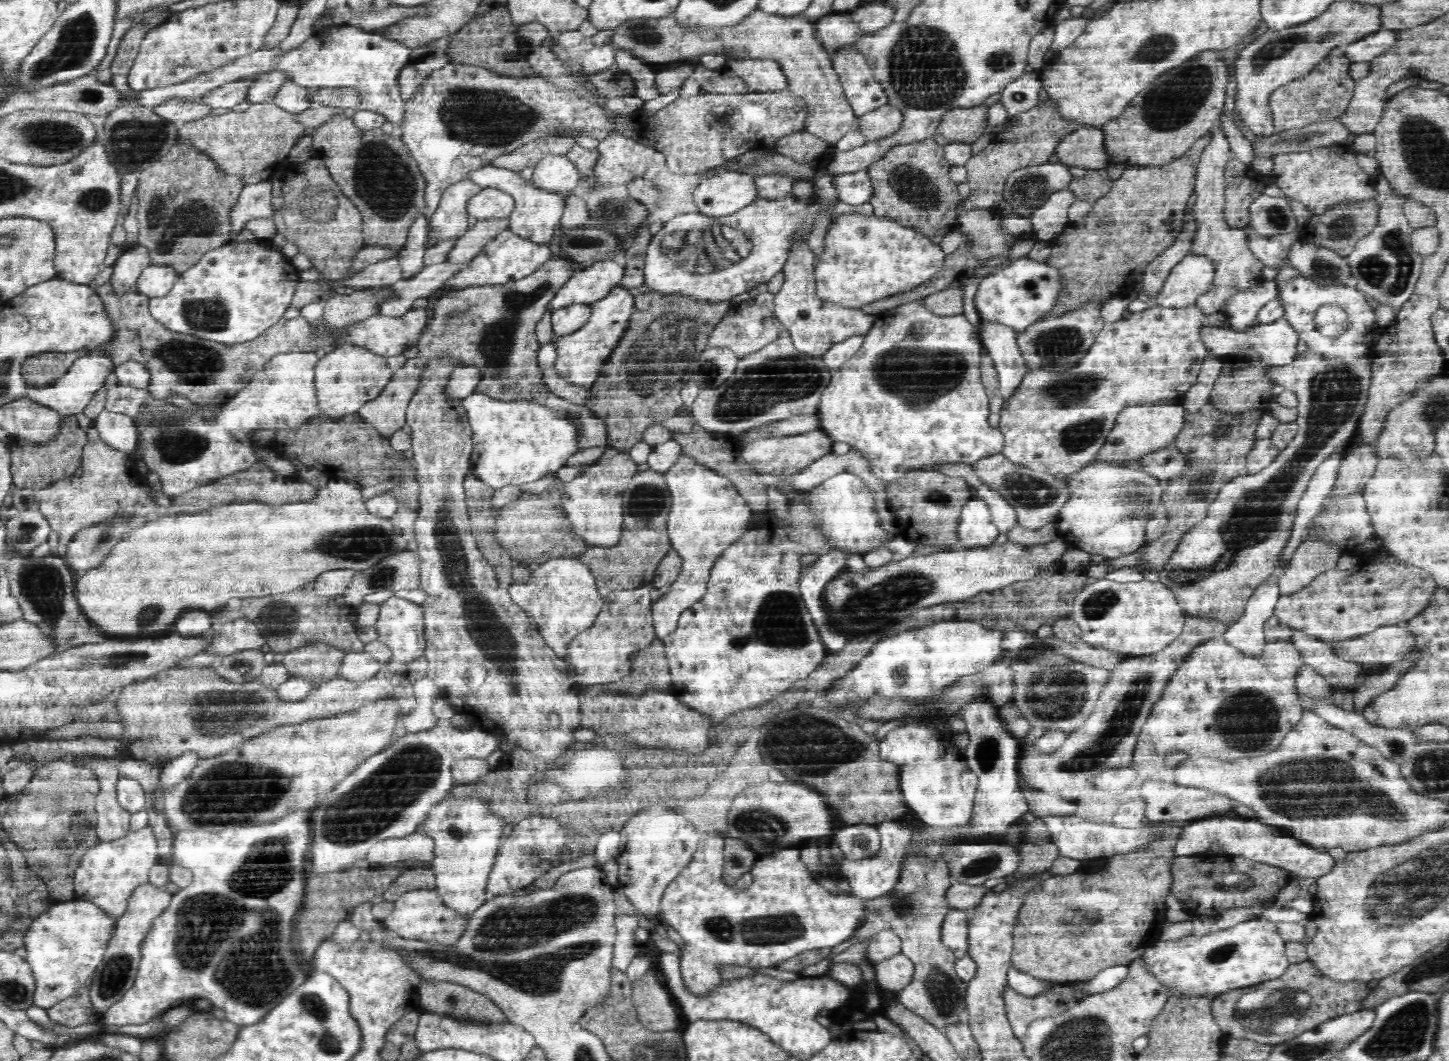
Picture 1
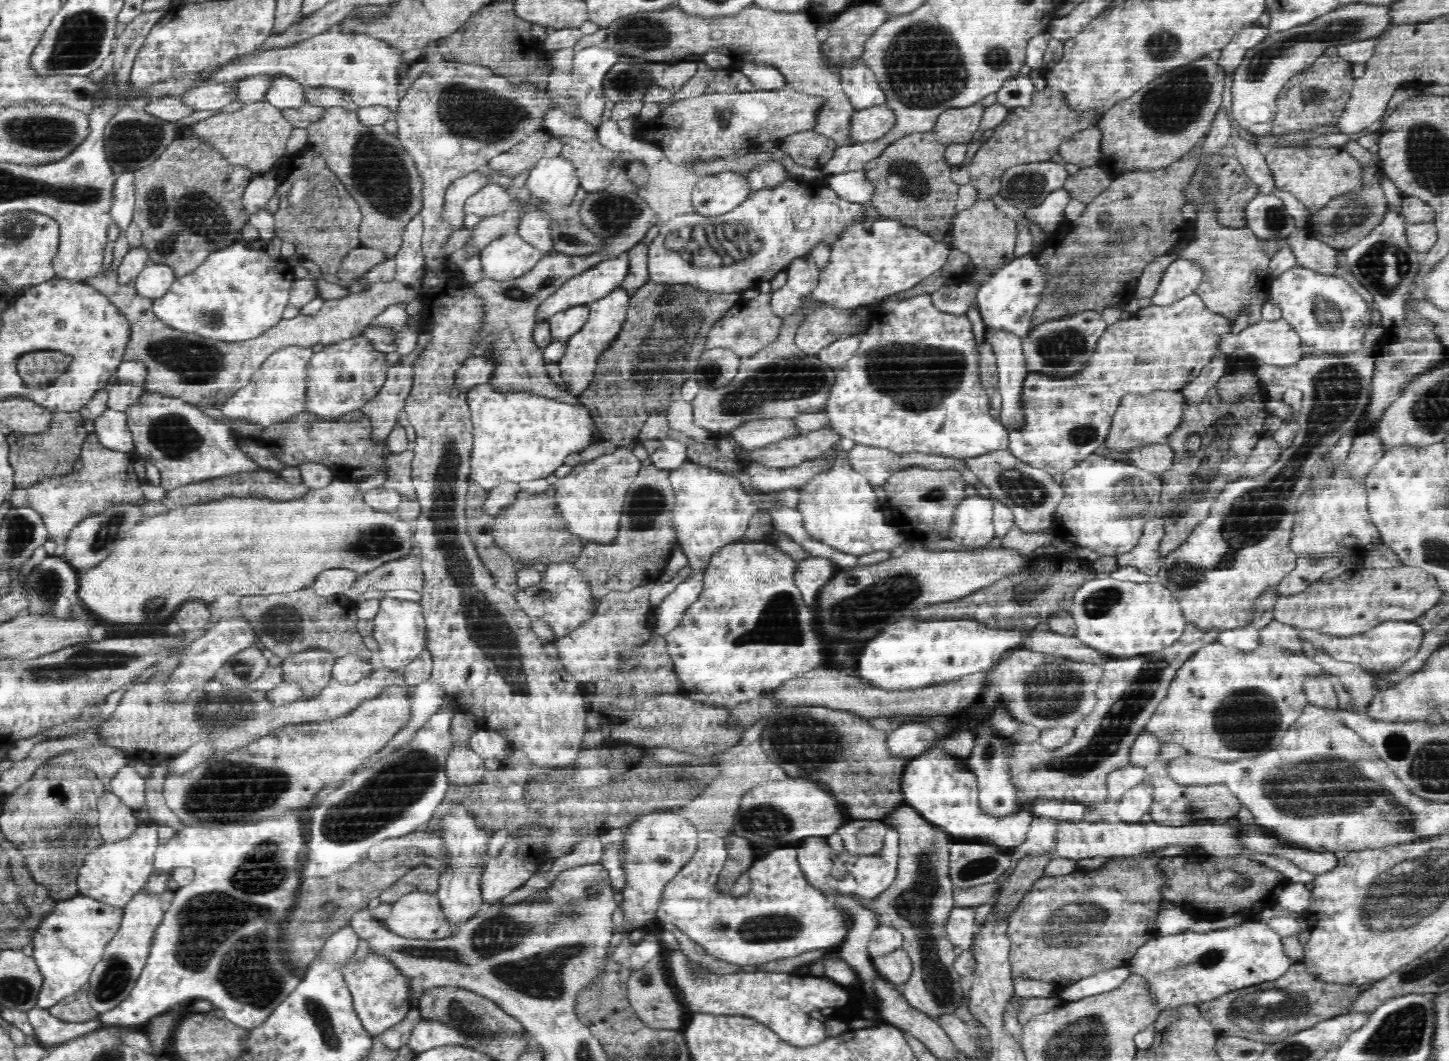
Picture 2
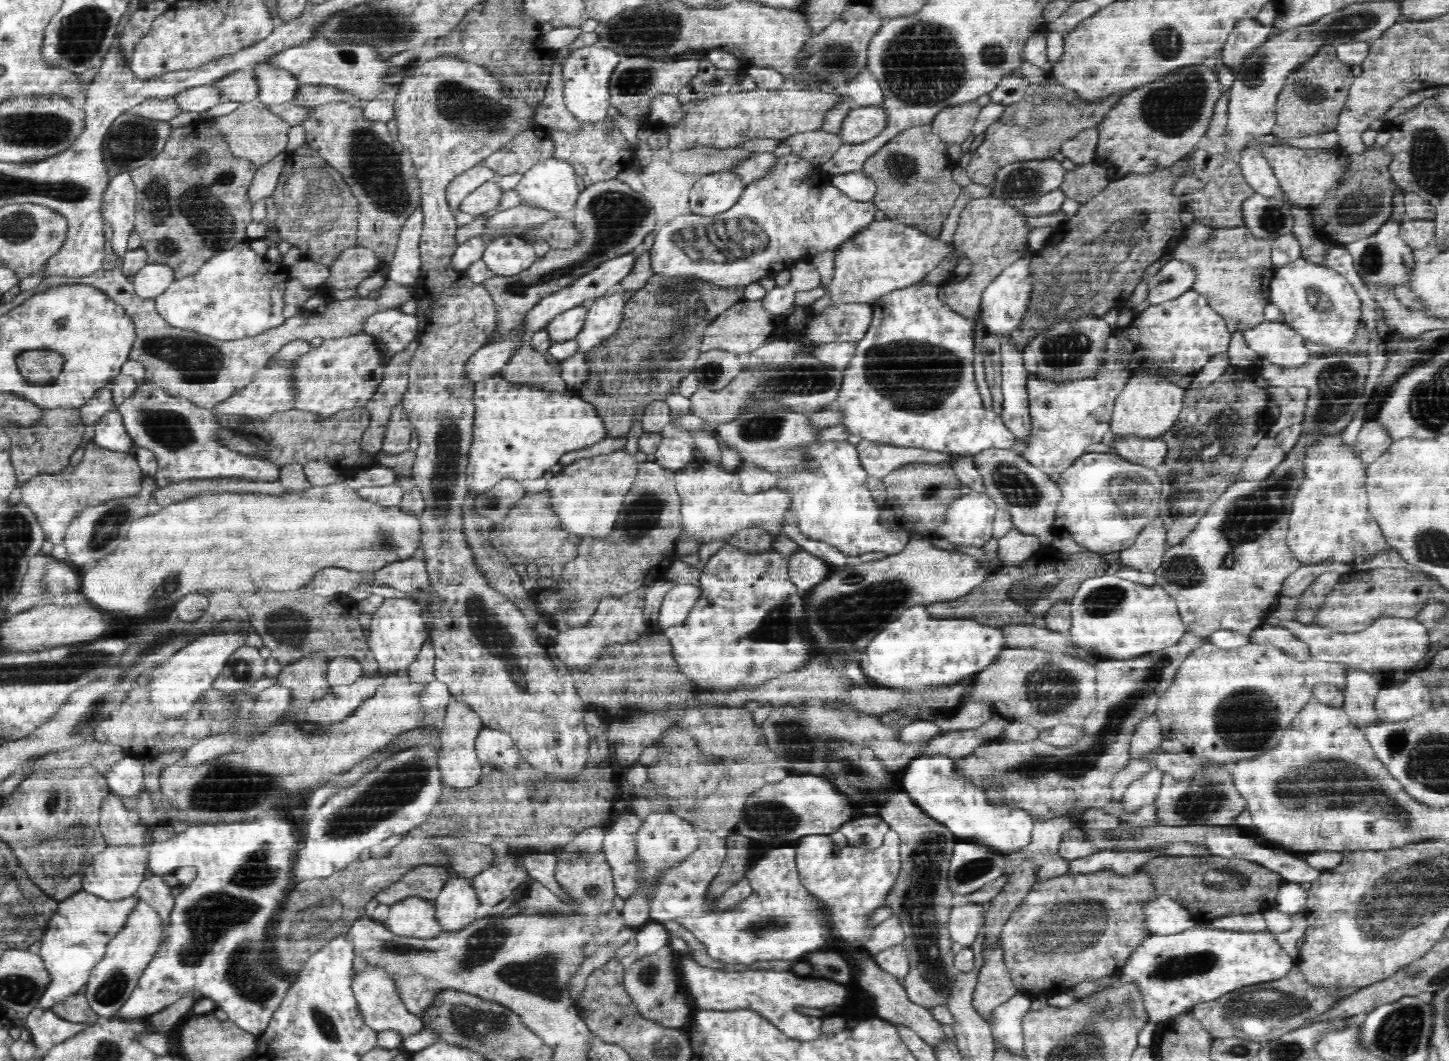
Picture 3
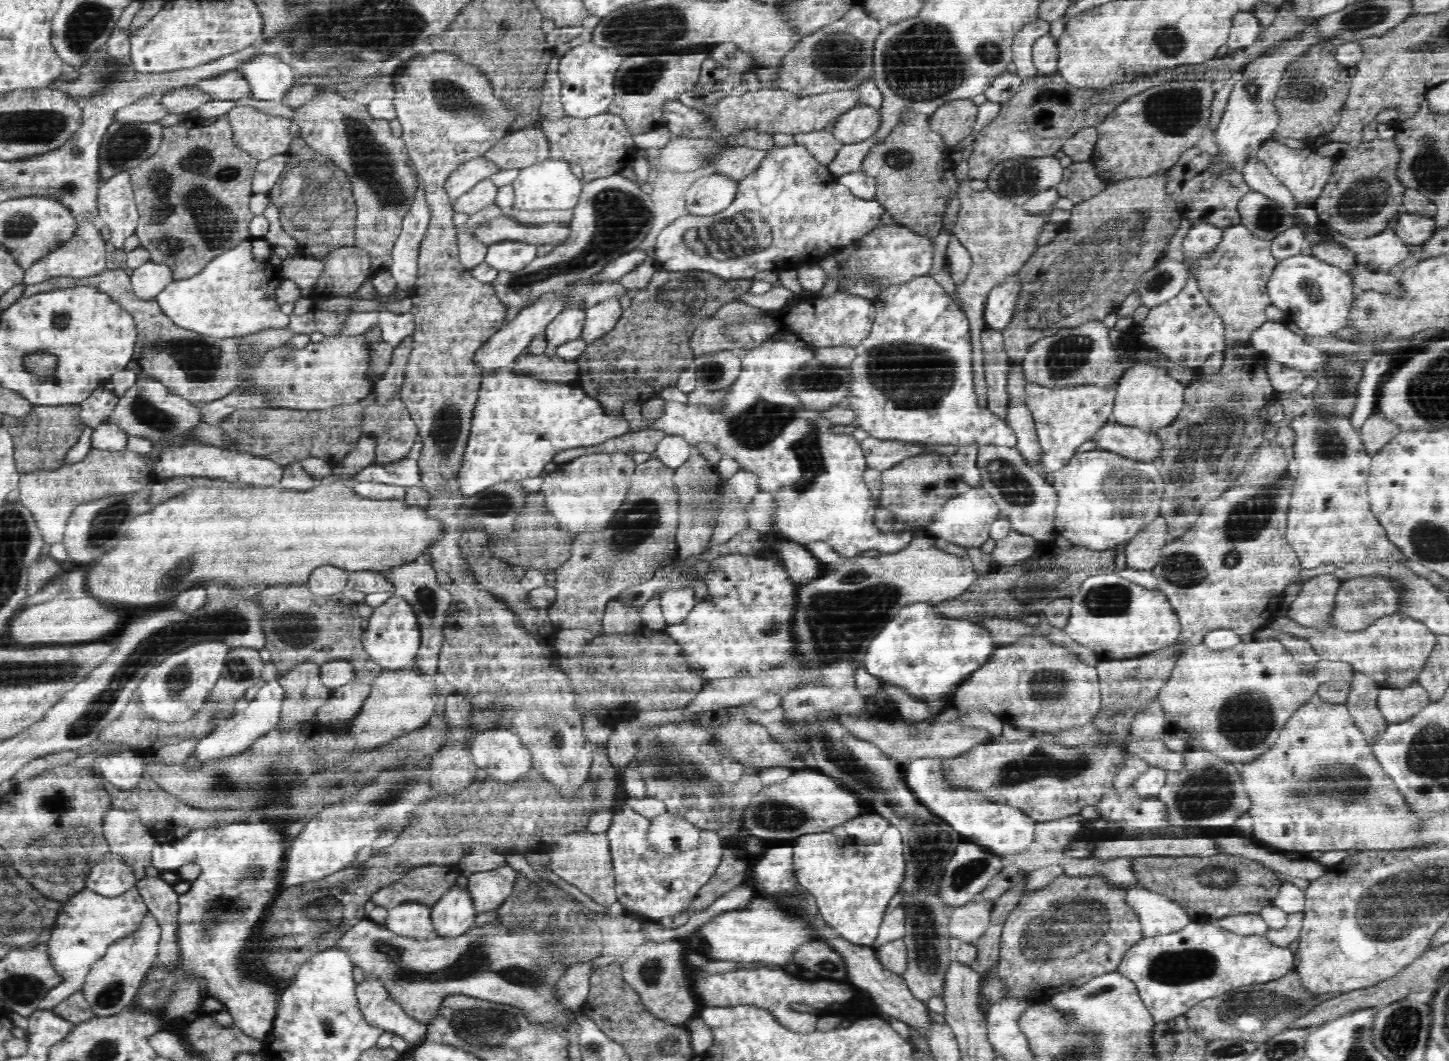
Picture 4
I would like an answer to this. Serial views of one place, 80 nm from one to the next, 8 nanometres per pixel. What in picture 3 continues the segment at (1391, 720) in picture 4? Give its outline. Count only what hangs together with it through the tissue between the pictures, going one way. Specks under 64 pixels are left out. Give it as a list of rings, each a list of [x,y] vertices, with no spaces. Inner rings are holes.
[[[1412,674],[1404,682],[1383,685],[1375,705],[1382,721],[1396,723],[1421,714],[1432,702],[1424,683]]]

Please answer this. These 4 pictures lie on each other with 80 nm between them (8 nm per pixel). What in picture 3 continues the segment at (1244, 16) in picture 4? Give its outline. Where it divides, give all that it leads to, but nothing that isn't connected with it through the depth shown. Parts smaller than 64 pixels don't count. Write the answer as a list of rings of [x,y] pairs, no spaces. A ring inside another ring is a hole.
[[[1247,17],[1238,20],[1221,50],[1223,64],[1232,65],[1233,69],[1241,65],[1243,59],[1267,40],[1271,30],[1272,28],[1263,26],[1256,19]]]

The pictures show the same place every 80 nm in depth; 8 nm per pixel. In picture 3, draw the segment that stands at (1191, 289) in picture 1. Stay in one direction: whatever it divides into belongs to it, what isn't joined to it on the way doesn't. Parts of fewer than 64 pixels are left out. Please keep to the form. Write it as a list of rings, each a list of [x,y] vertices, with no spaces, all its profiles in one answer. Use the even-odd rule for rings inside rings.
[[[1166,257],[1166,261],[1158,272],[1147,274],[1143,278],[1146,283],[1146,298],[1151,305],[1159,305],[1178,298],[1182,292],[1194,284],[1192,267],[1181,260]]]

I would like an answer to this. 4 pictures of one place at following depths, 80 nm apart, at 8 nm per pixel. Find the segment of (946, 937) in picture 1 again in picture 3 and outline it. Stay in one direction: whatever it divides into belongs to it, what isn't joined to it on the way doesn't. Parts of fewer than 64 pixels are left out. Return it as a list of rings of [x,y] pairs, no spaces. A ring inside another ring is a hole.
[[[968,903],[953,905],[946,930],[952,942],[970,947],[986,926],[986,904]]]

